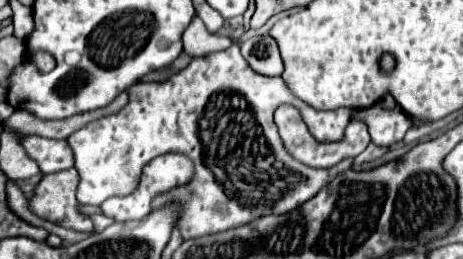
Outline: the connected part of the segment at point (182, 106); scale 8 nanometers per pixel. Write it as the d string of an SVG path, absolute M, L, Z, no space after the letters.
M237 44L229 46L227 50L219 50L219 52L201 56L201 58L193 58L187 68L173 74L169 80L135 82L127 90L127 94L129 94L129 102L117 114L93 120L67 138L75 154L75 168L79 170L79 176L81 176L77 200L79 204L101 206L107 198L129 196L137 190L141 182L141 170L149 160L165 152L179 152L193 162L195 174L187 184L177 186L169 192L157 194L151 202L151 208L153 210L161 208L171 198L179 198L183 202L185 214L183 218L179 218L177 228L185 240L239 228L239 226L251 224L253 220L269 216L269 214L281 216L281 214L293 212L299 206L303 206L307 200L317 196L335 176L349 170L353 164L353 158L347 158L331 168L311 168L295 160L285 150L283 140L279 138L277 126L273 122L273 112L277 110L279 104L285 104L285 102L295 104L301 110L309 132L319 142L341 140L347 124L353 118L353 110L351 108L315 110L313 106L307 106L303 100L293 96L285 80L281 80L279 76L271 78L271 76L255 74L253 68L241 56Z

